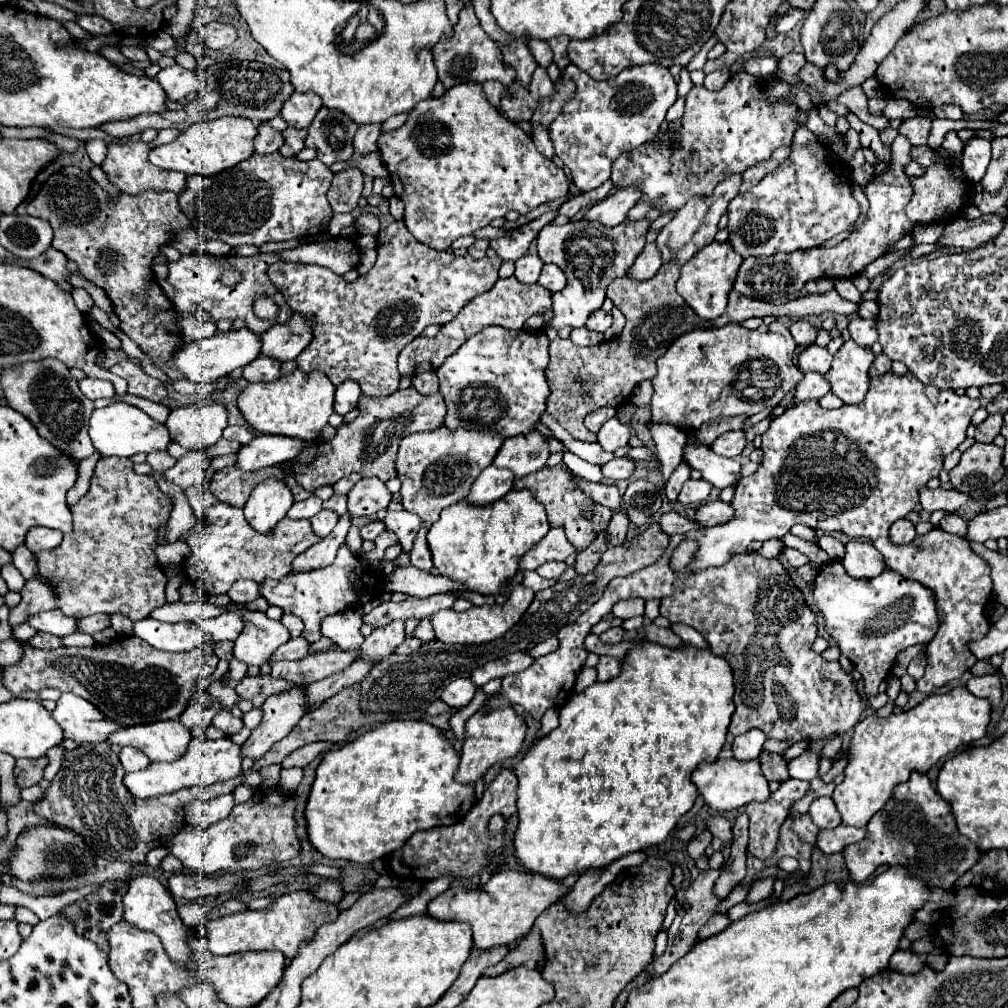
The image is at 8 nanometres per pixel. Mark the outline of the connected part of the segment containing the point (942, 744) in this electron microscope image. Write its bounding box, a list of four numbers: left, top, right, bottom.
[834,687,992,827]

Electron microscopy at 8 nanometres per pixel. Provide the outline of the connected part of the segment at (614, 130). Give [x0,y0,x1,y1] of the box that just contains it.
[550,63,678,191]

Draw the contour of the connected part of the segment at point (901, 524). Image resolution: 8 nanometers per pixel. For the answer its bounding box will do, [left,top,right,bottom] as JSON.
[890,519,916,545]

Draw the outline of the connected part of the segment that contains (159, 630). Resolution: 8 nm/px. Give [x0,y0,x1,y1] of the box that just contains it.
[134,617,204,652]

